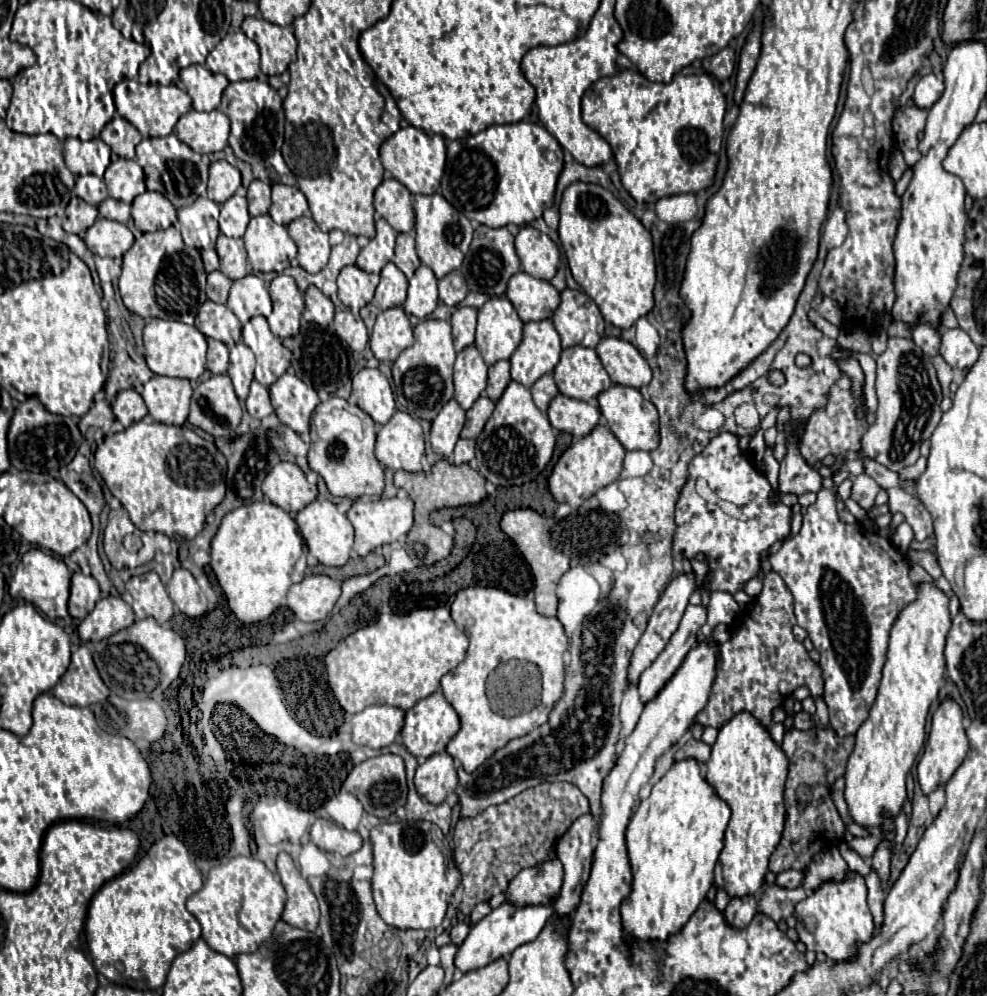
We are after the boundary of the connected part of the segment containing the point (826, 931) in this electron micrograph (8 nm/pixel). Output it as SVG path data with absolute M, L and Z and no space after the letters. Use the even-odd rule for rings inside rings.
M851 872L845 882L825 882L813 896L797 904L797 934L807 950L823 952L833 962L845 962L859 956L859 944L869 942L875 934L873 916L867 906L865 880Z

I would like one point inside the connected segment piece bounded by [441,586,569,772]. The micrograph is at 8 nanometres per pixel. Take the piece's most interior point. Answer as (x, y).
(501, 626)

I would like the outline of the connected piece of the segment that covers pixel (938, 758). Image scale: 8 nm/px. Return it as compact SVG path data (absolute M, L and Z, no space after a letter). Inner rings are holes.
M947 698L933 712L933 722L931 722L931 732L925 744L925 752L917 764L917 780L921 784L921 790L929 794L939 784L945 784L953 776L953 772L961 766L967 754L967 748L969 748L969 742L967 742L967 734L963 728L963 710L953 698Z

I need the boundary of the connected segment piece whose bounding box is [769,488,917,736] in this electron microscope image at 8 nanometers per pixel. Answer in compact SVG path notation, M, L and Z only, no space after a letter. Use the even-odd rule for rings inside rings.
M825 488L819 490L817 502L811 504L811 506L807 508L807 512L803 514L803 526L801 526L799 534L793 536L793 538L789 538L789 540L785 540L783 546L781 546L775 554L769 556L769 564L771 564L771 568L783 578L783 582L787 584L787 588L791 590L791 594L793 594L793 598L795 598L795 618L797 618L797 626L801 626L801 628L807 630L807 634L809 634L809 638L811 638L815 650L821 654L819 666L823 668L823 680L825 680L825 694L823 694L823 700L825 700L825 704L829 706L829 720L831 720L831 726L833 726L833 730L837 732L837 736L849 736L849 734L855 734L857 728L865 722L865 718L867 718L867 714L869 714L869 708L871 708L871 704L875 702L875 696L877 696L877 690L879 690L879 682L881 682L881 670L883 670L883 666L885 666L885 662L887 662L889 632L891 632L891 628L893 628L897 616L901 614L901 610L903 610L907 604L911 604L911 602L917 600L917 586L915 586L915 584L911 582L911 578L909 578L909 560L905 560L905 556L899 554L897 550L893 550L893 558L891 558L889 548L887 548L887 552L885 552L885 546L881 546L881 544L878 546L877 539L879 534L865 530L861 524L851 524L851 526L849 526L849 524L839 522L837 510L835 510L835 502L837 502L837 496L835 496L833 490L825 490ZM881 606L883 606L883 616L877 614L877 608L881 608Z

